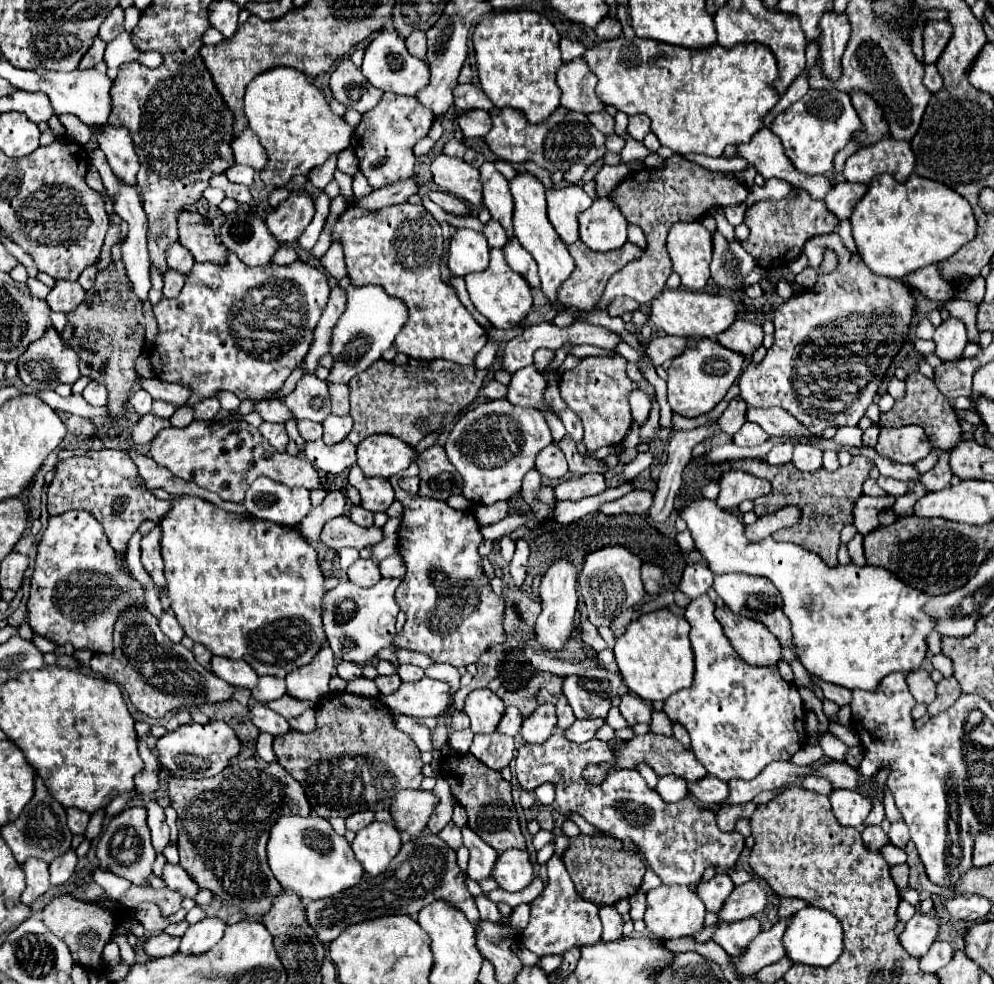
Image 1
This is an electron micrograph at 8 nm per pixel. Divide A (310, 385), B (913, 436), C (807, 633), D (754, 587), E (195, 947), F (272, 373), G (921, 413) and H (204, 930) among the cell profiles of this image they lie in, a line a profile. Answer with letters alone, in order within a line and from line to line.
A
B
C
D
E H
F
G

